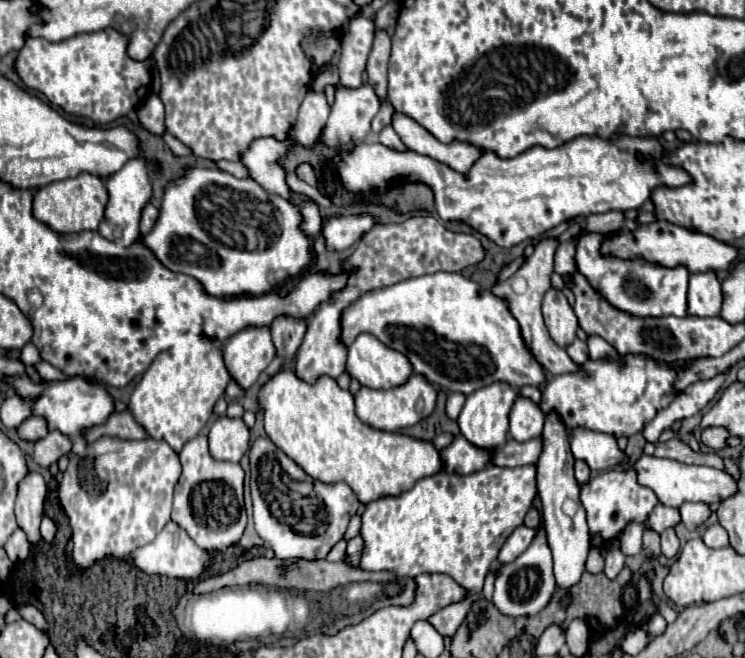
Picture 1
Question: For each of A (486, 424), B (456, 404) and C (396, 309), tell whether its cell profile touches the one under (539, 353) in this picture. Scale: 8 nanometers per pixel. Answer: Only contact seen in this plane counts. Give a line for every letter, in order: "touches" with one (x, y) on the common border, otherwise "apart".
A: apart
B: apart
C: touches (520, 332)

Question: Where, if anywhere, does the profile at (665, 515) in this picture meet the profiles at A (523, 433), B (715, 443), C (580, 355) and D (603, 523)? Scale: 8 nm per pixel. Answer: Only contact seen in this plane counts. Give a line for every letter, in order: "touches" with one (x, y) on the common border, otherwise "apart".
A: apart
B: apart
C: apart
D: touches (650, 511)

